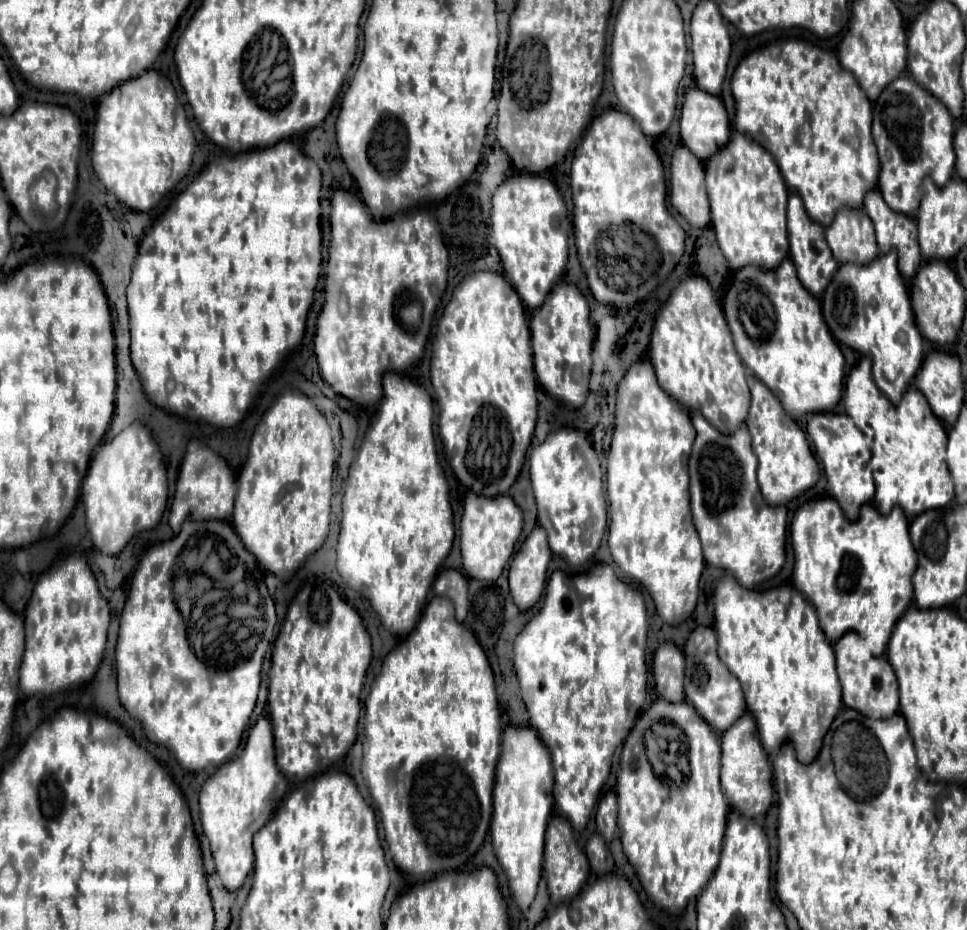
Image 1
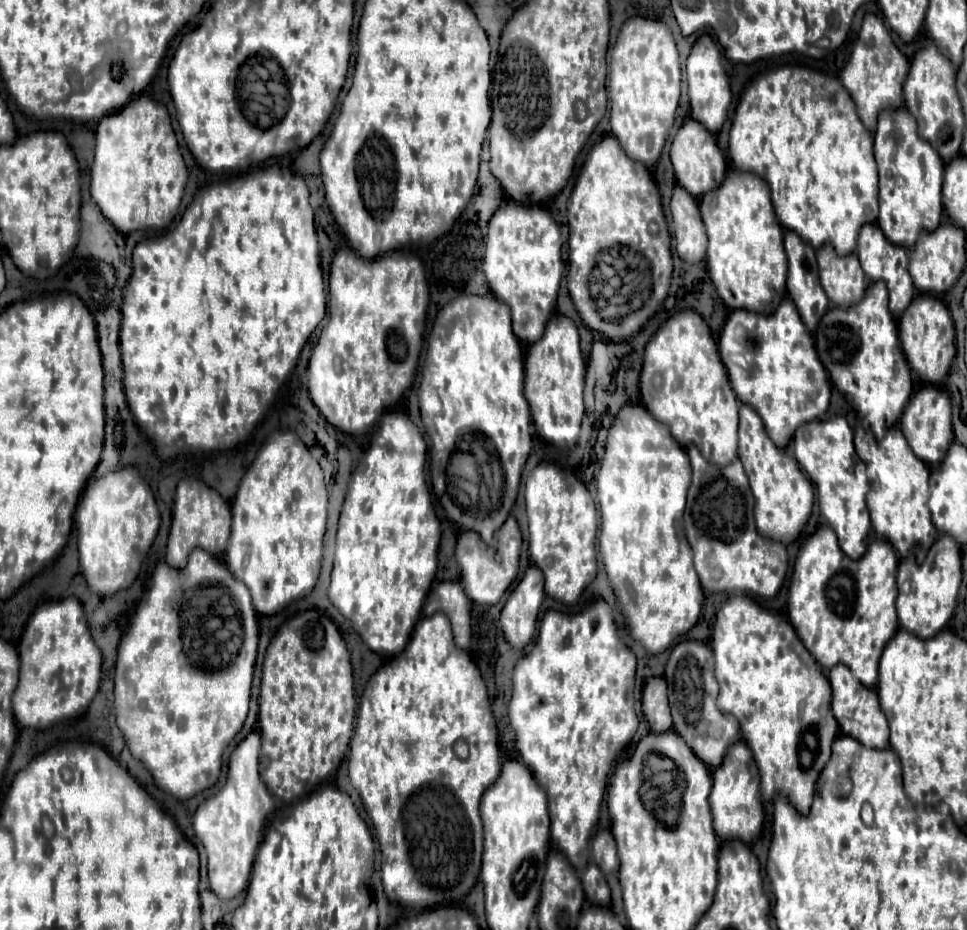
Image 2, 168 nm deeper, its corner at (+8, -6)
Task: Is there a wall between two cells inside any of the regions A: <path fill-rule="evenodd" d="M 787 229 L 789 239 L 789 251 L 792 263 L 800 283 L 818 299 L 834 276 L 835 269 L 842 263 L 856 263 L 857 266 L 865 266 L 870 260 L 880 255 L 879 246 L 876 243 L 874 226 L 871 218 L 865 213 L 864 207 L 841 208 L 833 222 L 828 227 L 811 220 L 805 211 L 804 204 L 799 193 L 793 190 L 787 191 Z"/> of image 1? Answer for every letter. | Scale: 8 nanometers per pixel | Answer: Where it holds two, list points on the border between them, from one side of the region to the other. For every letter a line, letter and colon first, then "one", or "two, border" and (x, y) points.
A: two, border (826, 227), (824, 237), (834, 260), (838, 264)

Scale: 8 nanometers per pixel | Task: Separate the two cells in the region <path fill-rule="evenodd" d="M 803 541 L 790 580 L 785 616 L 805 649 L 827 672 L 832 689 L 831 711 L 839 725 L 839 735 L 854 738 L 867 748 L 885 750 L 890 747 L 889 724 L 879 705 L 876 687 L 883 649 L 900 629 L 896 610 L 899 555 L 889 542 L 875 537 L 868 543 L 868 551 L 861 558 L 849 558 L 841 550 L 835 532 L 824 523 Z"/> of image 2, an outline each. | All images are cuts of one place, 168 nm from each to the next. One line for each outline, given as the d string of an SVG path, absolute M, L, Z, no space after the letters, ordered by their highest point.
M824 523L803 541L790 580L785 616L805 649L815 658L821 669L828 672L834 666L843 664L863 686L876 689L883 649L897 633L897 629L900 629L896 610L896 598L899 595L897 587L899 555L889 542L875 537L868 543L868 551L861 558L849 558L841 550L835 532Z
M843 664L834 666L827 672L832 689L831 711L839 725L839 735L858 740L863 746L875 750L885 750L889 745L889 724L879 705L876 689L870 689L858 682L851 670Z

